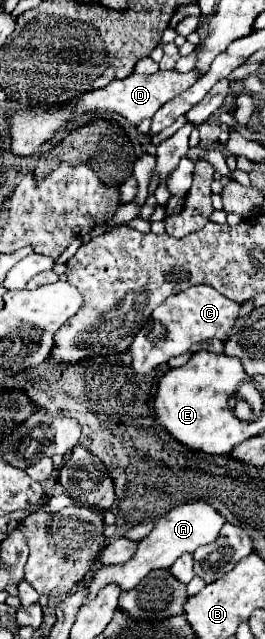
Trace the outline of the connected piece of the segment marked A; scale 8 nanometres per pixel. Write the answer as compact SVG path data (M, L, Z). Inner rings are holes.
M195 501L195 503L183 503L175 509L171 509L169 513L165 513L157 525L153 527L153 531L141 539L139 549L135 553L135 557L131 561L127 561L125 565L109 565L97 571L95 579L89 585L89 597L87 601L91 601L101 587L105 587L107 583L117 583L123 591L133 589L151 569L169 569L177 557L181 557L183 553L193 553L197 547L207 545L209 541L217 539L217 533L221 531L221 527L225 525L225 517L211 505L205 501Z

